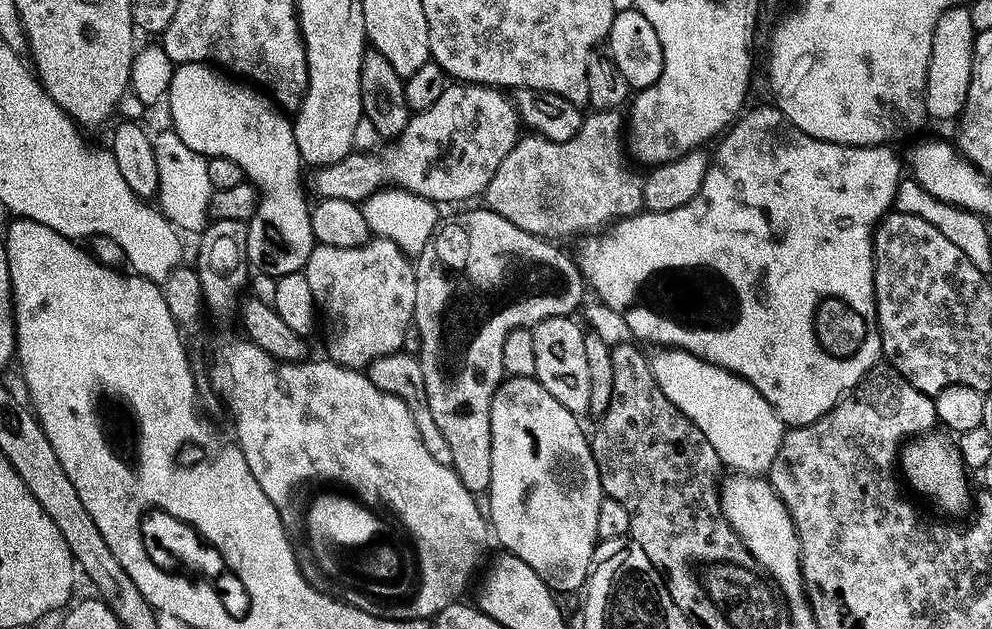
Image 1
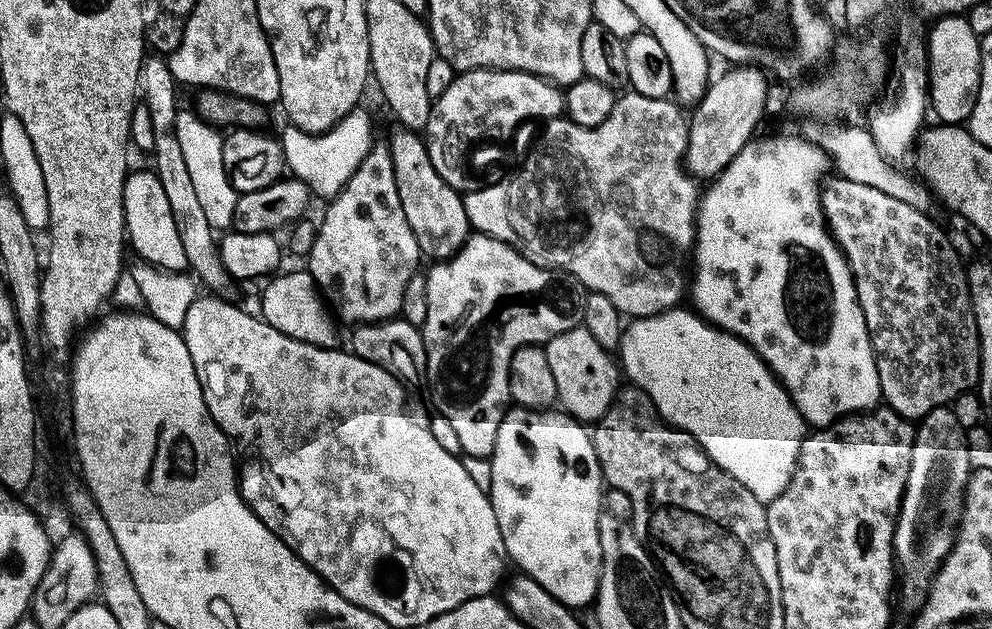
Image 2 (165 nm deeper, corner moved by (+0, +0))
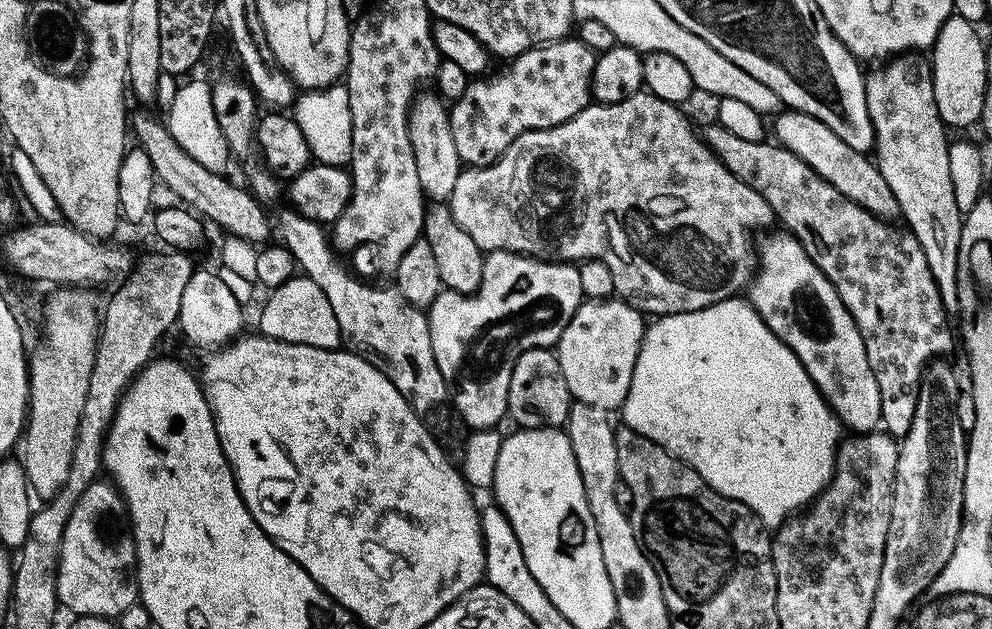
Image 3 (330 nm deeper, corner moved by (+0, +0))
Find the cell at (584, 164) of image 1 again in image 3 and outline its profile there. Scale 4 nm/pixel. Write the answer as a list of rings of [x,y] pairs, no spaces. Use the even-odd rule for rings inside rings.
[[[642,90],[642,91],[640,91],[640,92],[639,92],[639,93],[638,93],[638,94],[634,94],[634,95],[633,95],[633,96],[631,96],[631,97],[630,97],[630,98],[626,98],[626,102],[614,102],[614,103],[613,103],[613,104],[597,104],[597,103],[595,103],[595,102],[592,102],[592,103],[589,103],[589,105],[588,105],[588,107],[587,107],[587,108],[584,108],[584,109],[582,109],[582,110],[581,110],[581,111],[580,111],[580,112],[579,112],[579,113],[578,113],[578,114],[574,114],[574,118],[570,118],[570,119],[569,119],[569,120],[567,120],[567,121],[566,121],[566,122],[562,122],[562,123],[561,123],[561,124],[559,124],[559,125],[558,125],[558,126],[554,126],[554,127],[553,127],[553,128],[535,128],[535,129],[534,129],[534,130],[530,130],[530,131],[529,131],[529,132],[523,132],[523,133],[522,133],[522,134],[518,134],[518,138],[514,138],[514,142],[510,142],[510,146],[509,146],[509,147],[508,147],[508,149],[507,149],[507,150],[506,150],[506,151],[504,151],[504,152],[501,152],[501,154],[500,154],[500,157],[498,157],[498,159],[497,159],[497,160],[496,160],[496,163],[494,163],[494,164],[488,164],[488,165],[487,165],[487,166],[486,166],[486,167],[484,167],[484,168],[470,168],[470,167],[465,167],[465,168],[464,168],[464,169],[463,169],[463,170],[461,170],[461,172],[460,172],[460,173],[459,173],[459,174],[458,174],[458,183],[457,183],[457,184],[455,184],[455,186],[454,186],[454,194],[453,194],[453,195],[452,195],[452,196],[451,196],[451,198],[449,198],[449,200],[448,200],[448,201],[447,201],[447,202],[446,202],[446,203],[447,203],[447,206],[448,206],[448,208],[449,208],[449,209],[450,209],[450,210],[451,210],[451,211],[452,211],[452,217],[453,217],[453,218],[454,218],[454,222],[458,222],[458,226],[462,226],[462,230],[466,230],[466,234],[470,234],[470,238],[474,238],[474,242],[475,242],[475,243],[476,243],[476,244],[477,244],[477,245],[478,245],[478,247],[479,247],[479,248],[480,248],[480,251],[481,251],[481,252],[483,252],[483,253],[485,253],[485,254],[519,254],[519,255],[521,255],[521,256],[531,256],[531,257],[532,257],[532,259],[533,259],[533,260],[546,260],[546,261],[549,261],[549,262],[583,262],[583,261],[585,261],[585,260],[597,260],[597,261],[598,261],[598,262],[606,262],[606,266],[607,266],[607,267],[608,267],[608,268],[609,268],[609,270],[610,270],[610,274],[611,274],[611,275],[612,275],[612,276],[613,276],[613,277],[614,277],[614,286],[615,286],[615,287],[616,287],[616,290],[615,290],[615,295],[616,295],[616,296],[617,296],[617,297],[619,297],[619,299],[621,299],[621,300],[624,300],[624,301],[626,301],[626,303],[628,303],[628,304],[630,304],[630,305],[632,305],[632,307],[634,307],[634,308],[636,308],[636,309],[638,309],[638,311],[639,311],[639,312],[640,312],[640,313],[641,313],[641,314],[649,314],[649,313],[648,313],[648,312],[653,312],[653,313],[652,313],[652,314],[651,314],[651,315],[652,315],[652,316],[653,316],[653,317],[656,317],[656,318],[659,318],[659,317],[661,317],[661,316],[672,316],[672,315],[673,315],[673,314],[674,314],[674,313],[675,313],[675,312],[693,312],[693,311],[694,311],[694,310],[702,310],[702,309],[703,309],[703,308],[705,308],[705,307],[706,307],[706,306],[714,306],[714,305],[715,305],[715,304],[717,304],[717,303],[718,303],[718,302],[722,302],[722,301],[723,301],[723,300],[730,300],[730,299],[733,299],[733,297],[735,297],[735,296],[736,296],[736,295],[737,295],[737,294],[740,294],[740,293],[743,293],[743,292],[744,292],[744,291],[745,291],[745,289],[747,289],[747,288],[748,288],[748,287],[749,287],[749,285],[751,285],[751,282],[752,282],[752,278],[753,278],[753,276],[755,276],[755,274],[756,274],[756,270],[757,270],[757,267],[758,267],[758,252],[757,252],[757,249],[756,249],[756,248],[755,248],[755,247],[754,247],[754,240],[753,240],[753,244],[752,244],[752,232],[756,232],[756,231],[758,231],[758,230],[759,230],[759,228],[764,228],[764,227],[766,227],[766,226],[767,226],[767,224],[768,224],[768,223],[770,223],[770,222],[771,222],[771,223],[773,223],[773,220],[774,220],[774,213],[773,213],[773,211],[772,211],[772,207],[771,207],[771,206],[770,206],[770,205],[768,205],[768,203],[766,203],[766,202],[765,202],[765,200],[764,200],[764,199],[763,199],[763,198],[762,198],[762,194],[758,194],[758,193],[757,193],[757,192],[755,192],[755,191],[754,191],[754,190],[750,190],[750,186],[746,186],[746,185],[745,185],[745,184],[744,184],[744,183],[742,183],[742,181],[740,181],[740,180],[739,180],[739,179],[738,179],[738,178],[734,178],[734,174],[730,174],[730,170],[726,170],[726,166],[725,166],[725,165],[724,165],[724,164],[723,164],[723,162],[722,162],[722,161],[720,161],[720,159],[719,159],[719,158],[718,158],[718,157],[716,157],[716,155],[714,155],[714,154],[713,154],[713,152],[712,152],[712,150],[711,150],[711,148],[709,148],[709,147],[708,147],[708,145],[707,145],[707,144],[705,144],[705,143],[704,143],[704,141],[703,141],[703,139],[701,139],[701,137],[700,137],[700,136],[699,136],[699,135],[698,135],[698,132],[697,132],[697,129],[696,129],[696,128],[695,128],[695,127],[693,127],[693,125],[692,125],[692,124],[691,124],[691,123],[690,123],[690,121],[689,121],[689,119],[688,119],[688,117],[686,117],[686,116],[685,116],[685,115],[684,115],[684,113],[683,113],[683,111],[681,111],[681,109],[680,109],[680,108],[679,108],[679,107],[677,107],[677,105],[676,105],[676,104],[675,104],[675,103],[672,103],[672,102],[670,102],[670,101],[664,101],[664,100],[663,100],[663,99],[662,99],[662,98],[660,98],[660,97],[656,97],[656,96],[655,96],[655,94],[653,94],[653,93],[652,93],[652,92],[650,92],[650,91],[649,91],[649,90]]]

